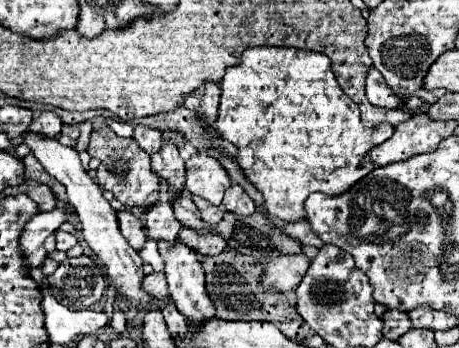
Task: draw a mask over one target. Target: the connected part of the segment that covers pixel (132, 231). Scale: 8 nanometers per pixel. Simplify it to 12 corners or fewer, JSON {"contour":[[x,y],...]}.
{"contour":[[117,211],[119,229],[135,251],[147,241],[143,223],[129,211]]}

